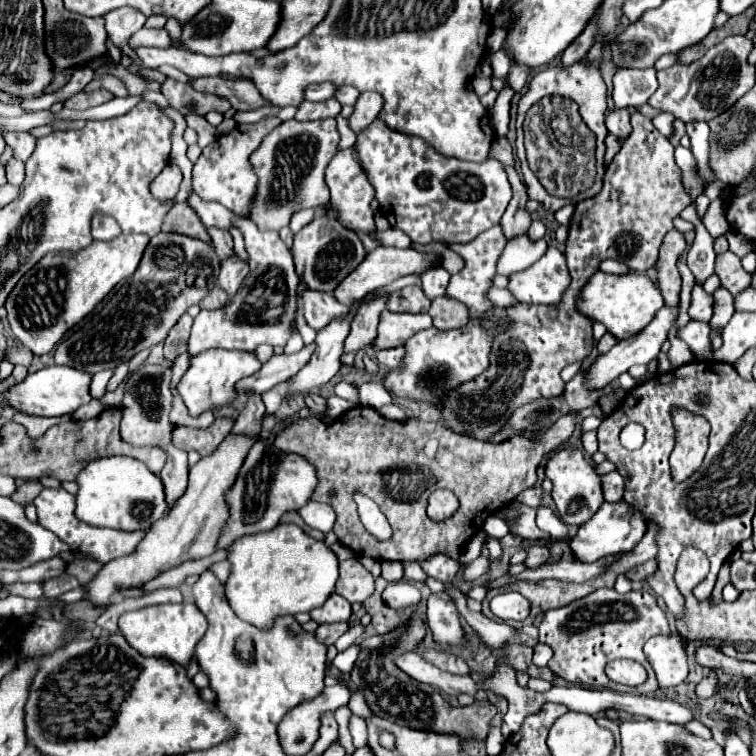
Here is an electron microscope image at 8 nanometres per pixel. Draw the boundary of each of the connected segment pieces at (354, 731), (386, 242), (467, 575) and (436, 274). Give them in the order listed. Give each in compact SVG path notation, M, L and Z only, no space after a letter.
M351 716L349 730L351 730L351 738L353 738L355 748L365 746L365 720L359 716Z
M389 228L385 232L375 230L375 238L383 246L393 246L393 248L409 248L411 246L409 236L405 232L401 232L401 230L395 230L395 228Z
M479 556L477 560L471 560L467 564L463 564L463 580L465 582L475 582L479 576L489 572L489 558L487 556Z
M443 266L429 268L421 278L421 286L423 286L423 292L427 294L427 298L433 300L437 296L445 296L443 290L447 290L449 278L451 278L451 274Z

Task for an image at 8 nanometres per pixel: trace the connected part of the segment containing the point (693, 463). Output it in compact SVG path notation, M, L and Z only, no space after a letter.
M675 410L677 446L671 454L671 476L675 482L685 482L693 476L707 452L709 422L701 416L693 416L687 410Z

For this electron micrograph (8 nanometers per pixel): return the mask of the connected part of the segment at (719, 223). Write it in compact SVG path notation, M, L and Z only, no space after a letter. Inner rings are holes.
M722 199L713 200L710 203L702 223L714 239L725 235L730 227L725 218L724 202Z

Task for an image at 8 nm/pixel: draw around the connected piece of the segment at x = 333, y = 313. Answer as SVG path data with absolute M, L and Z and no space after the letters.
M305 290L301 300L305 310L305 320L313 330L321 330L335 318L345 316L349 312L349 306L339 304L331 294L325 294L321 290Z

